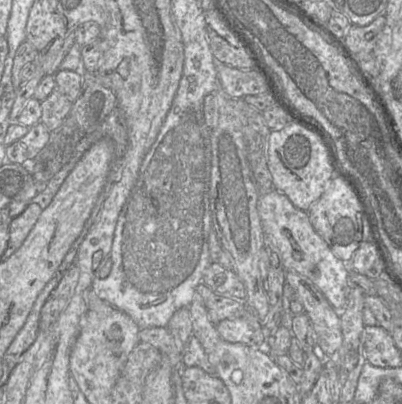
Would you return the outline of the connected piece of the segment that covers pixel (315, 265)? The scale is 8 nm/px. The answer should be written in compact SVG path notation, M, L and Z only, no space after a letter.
M275 188L260 195L257 210L264 231L265 246L275 252L284 270L308 278L321 291L331 306L341 311L348 300L348 267L315 231L308 212L296 208L284 193Z

